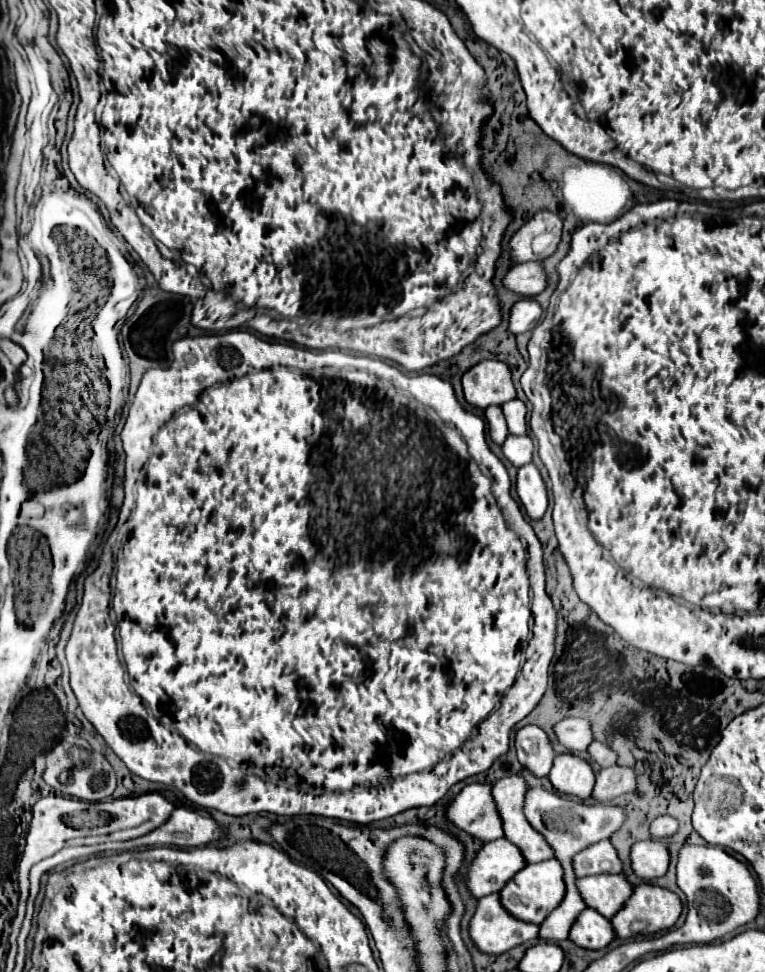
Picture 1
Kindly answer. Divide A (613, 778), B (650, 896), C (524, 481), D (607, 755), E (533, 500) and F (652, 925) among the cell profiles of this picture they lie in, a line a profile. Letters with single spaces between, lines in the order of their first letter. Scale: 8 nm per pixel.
A
B F
C E
D

